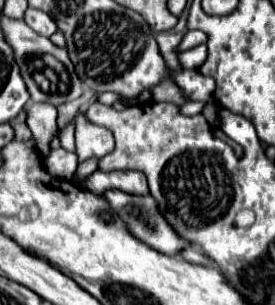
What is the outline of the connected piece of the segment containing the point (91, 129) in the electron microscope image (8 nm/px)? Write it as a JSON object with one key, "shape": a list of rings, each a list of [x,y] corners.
{"shape":[[[83,113],[75,117],[75,153],[79,163],[95,157],[101,159],[113,151],[113,135],[109,129],[99,127],[85,119]]]}

